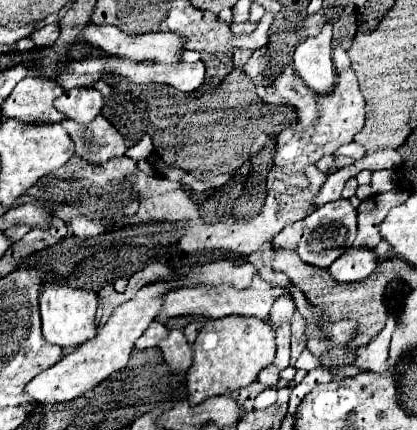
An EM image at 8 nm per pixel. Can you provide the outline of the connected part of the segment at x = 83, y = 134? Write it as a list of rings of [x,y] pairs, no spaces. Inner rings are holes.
[[[97,116],[89,124],[77,124],[69,118],[65,118],[61,124],[75,142],[75,154],[85,158],[89,164],[103,164],[127,152],[121,134],[103,116]]]

